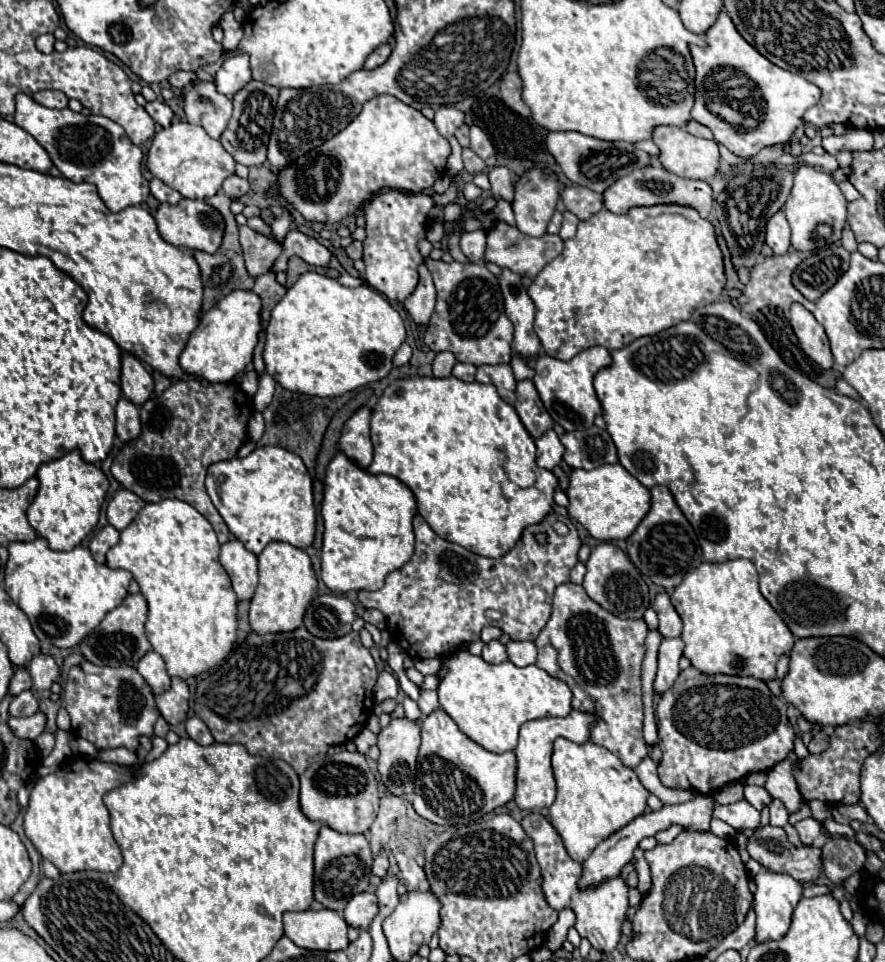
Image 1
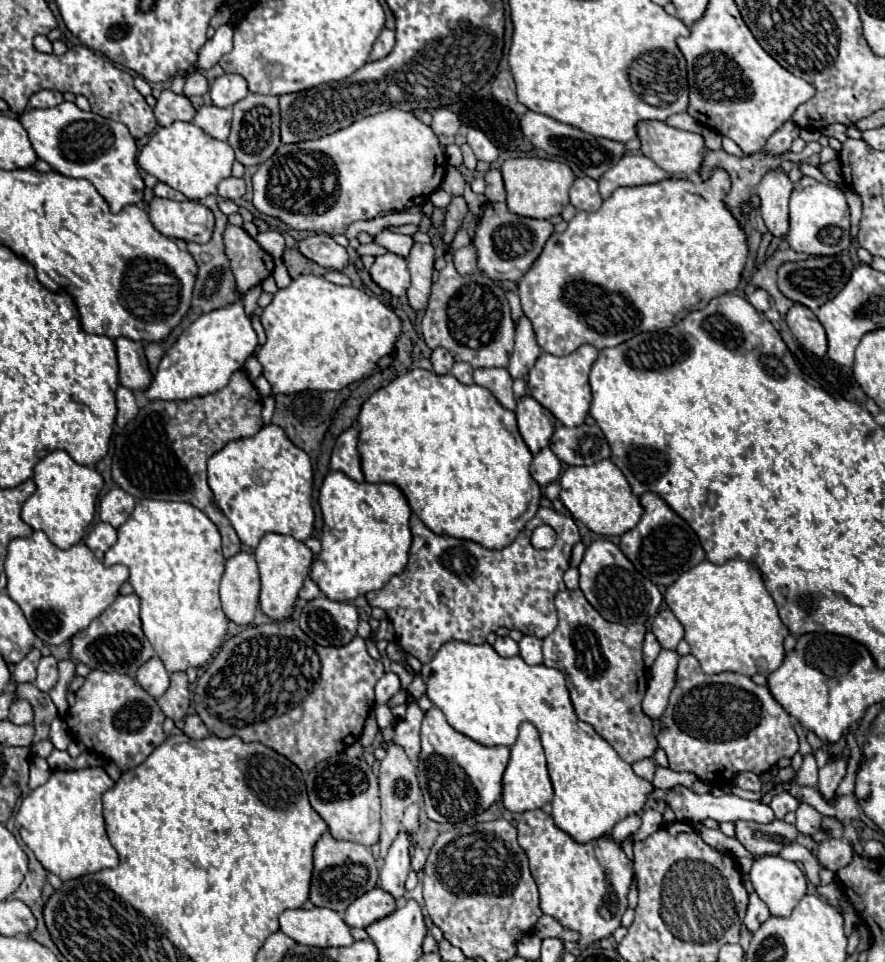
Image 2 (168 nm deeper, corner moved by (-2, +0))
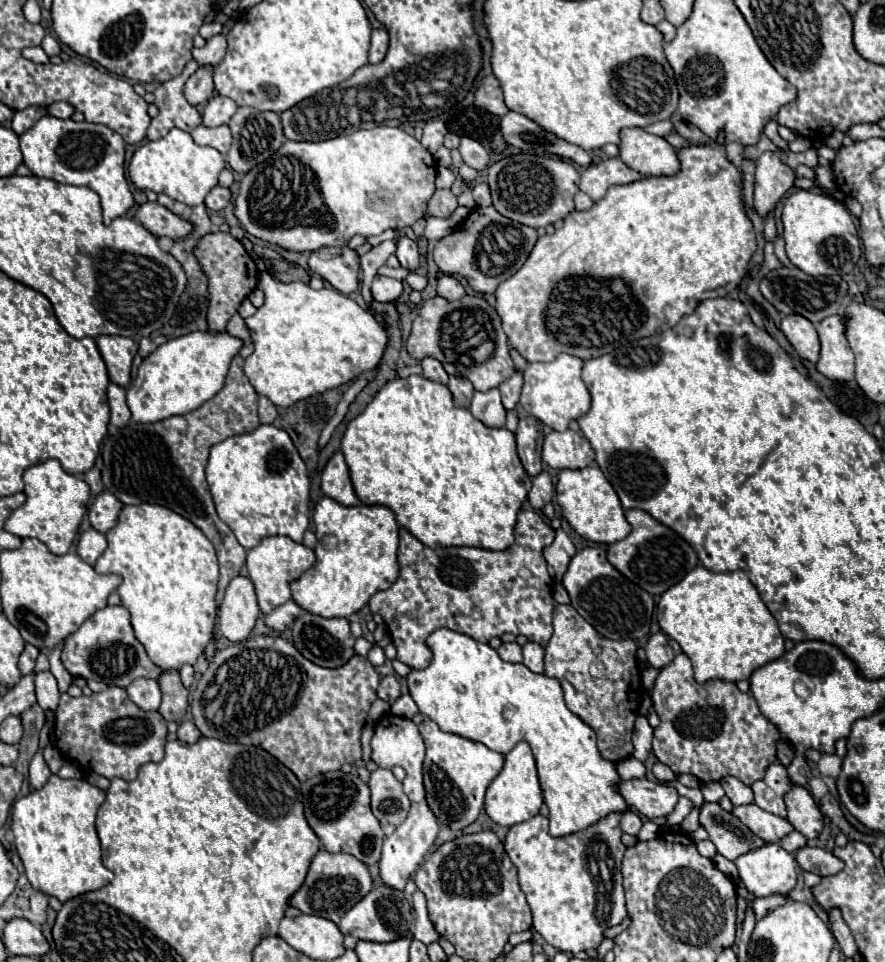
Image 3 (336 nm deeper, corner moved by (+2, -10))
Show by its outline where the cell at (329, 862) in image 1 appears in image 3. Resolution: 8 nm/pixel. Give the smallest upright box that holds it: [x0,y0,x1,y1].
[291,848,373,924]

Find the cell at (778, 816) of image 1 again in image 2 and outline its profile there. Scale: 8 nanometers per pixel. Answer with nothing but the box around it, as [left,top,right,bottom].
[771,790,797,820]

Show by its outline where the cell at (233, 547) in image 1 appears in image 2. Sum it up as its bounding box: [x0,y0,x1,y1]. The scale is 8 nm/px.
[221,552,259,626]

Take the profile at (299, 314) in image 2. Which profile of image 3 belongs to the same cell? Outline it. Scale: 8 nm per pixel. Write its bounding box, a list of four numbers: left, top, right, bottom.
[243,272,387,408]

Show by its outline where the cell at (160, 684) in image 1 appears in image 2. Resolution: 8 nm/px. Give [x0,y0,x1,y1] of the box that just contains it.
[137,656,169,698]

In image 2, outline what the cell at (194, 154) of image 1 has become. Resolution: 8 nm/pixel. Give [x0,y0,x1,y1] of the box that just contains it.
[137,120,235,200]

